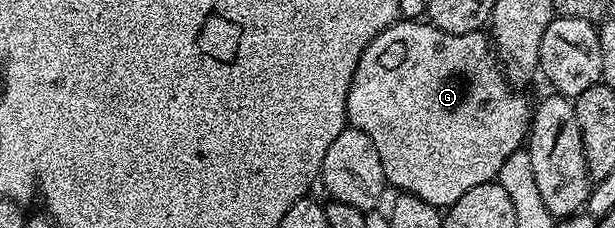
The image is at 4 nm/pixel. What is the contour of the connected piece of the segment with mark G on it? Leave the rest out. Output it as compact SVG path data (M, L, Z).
M403 19L394 23L392 27L385 28L363 51L361 61L353 73L353 81L349 85L347 122L361 133L365 133L365 137L369 137L369 141L373 141L373 149L377 149L377 157L381 157L381 169L385 173L387 183L395 186L396 192L419 197L421 201L440 209L448 209L473 186L492 182L498 176L505 157L509 157L524 146L531 126L533 107L530 102L527 104L525 96L514 95L511 90L513 90L512 84L495 54L495 48L483 31L445 33L434 27L429 21Z

